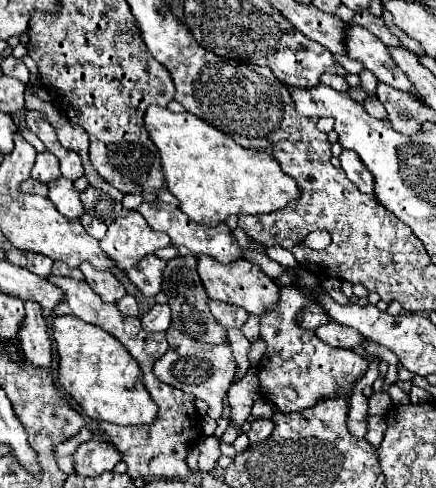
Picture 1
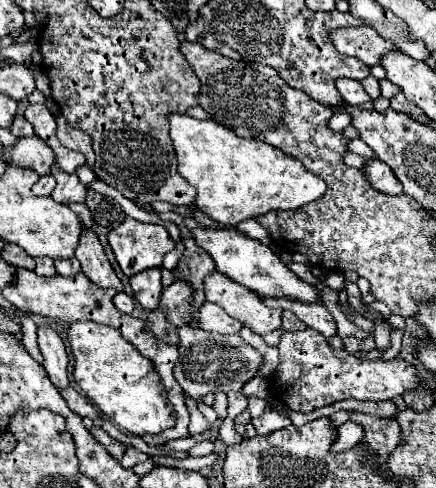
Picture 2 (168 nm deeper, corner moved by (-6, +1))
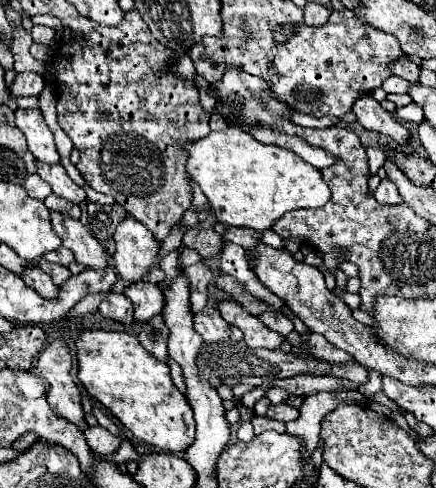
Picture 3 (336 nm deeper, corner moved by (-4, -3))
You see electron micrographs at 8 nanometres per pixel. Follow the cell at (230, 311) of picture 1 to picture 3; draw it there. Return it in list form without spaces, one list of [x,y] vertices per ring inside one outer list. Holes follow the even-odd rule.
[[[208,304],[202,312],[194,316],[194,330],[202,336],[204,342],[218,342],[230,338],[230,324],[212,304]]]

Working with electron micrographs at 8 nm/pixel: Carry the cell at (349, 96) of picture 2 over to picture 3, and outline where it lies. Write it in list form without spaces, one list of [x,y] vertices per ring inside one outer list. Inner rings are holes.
[[[360,96],[354,106],[352,112],[358,116],[358,122],[366,128],[366,130],[376,130],[382,134],[392,136],[396,142],[404,144],[410,138],[408,128],[404,128],[402,124],[398,124],[386,110],[382,110],[382,106],[372,98],[372,96]]]

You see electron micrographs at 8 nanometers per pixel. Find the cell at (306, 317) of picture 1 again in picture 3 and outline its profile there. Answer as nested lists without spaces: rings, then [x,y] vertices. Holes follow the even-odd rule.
[[[264,312],[264,314],[260,314],[258,318],[260,318],[268,328],[272,328],[274,332],[278,332],[278,334],[282,334],[282,336],[288,336],[288,334],[294,330],[292,320],[290,320],[288,316],[284,316],[284,314],[280,314],[280,312]]]

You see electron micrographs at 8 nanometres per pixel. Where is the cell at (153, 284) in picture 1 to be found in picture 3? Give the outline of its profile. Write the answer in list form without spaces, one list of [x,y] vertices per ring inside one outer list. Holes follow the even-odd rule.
[[[134,282],[124,288],[124,294],[132,300],[134,304],[134,318],[138,322],[150,320],[154,314],[162,312],[164,308],[164,294],[158,284],[150,282]]]

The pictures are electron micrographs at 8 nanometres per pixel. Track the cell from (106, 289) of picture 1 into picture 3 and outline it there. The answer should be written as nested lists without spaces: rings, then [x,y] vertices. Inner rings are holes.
[[[52,212],[52,224],[54,224],[54,230],[58,230],[58,236],[62,236],[64,248],[72,250],[78,264],[84,264],[86,268],[92,268],[92,270],[104,270],[108,266],[104,248],[84,228],[80,220]]]

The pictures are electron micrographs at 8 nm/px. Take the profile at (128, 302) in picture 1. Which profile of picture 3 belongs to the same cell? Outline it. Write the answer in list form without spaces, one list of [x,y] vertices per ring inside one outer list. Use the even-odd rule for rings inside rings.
[[[110,292],[98,306],[100,314],[106,316],[106,318],[112,318],[112,320],[118,320],[122,324],[132,324],[134,318],[132,318],[132,304],[130,300],[124,296],[124,294],[116,294],[116,292]]]

